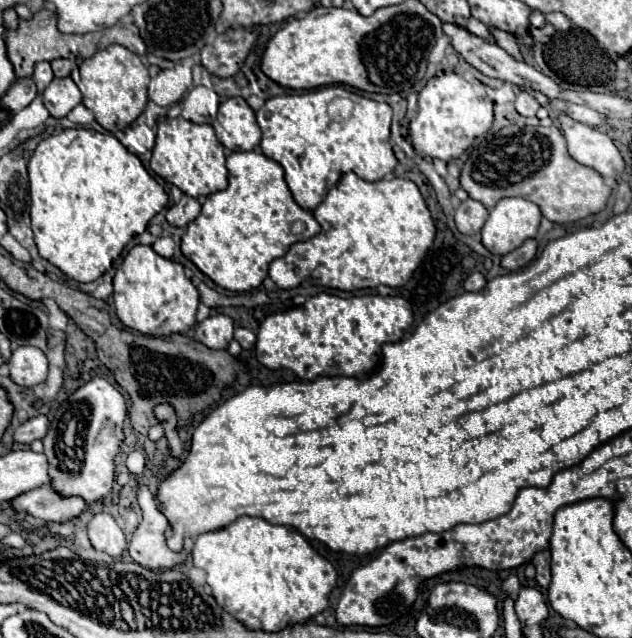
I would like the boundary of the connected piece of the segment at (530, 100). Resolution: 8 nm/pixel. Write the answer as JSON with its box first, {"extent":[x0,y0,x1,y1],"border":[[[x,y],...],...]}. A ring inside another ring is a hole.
{"extent":[515,91,541,117],"border":[[[519,91],[517,99],[515,99],[515,109],[517,109],[521,115],[525,115],[525,117],[535,117],[535,113],[537,113],[539,107],[541,107],[541,105],[535,101],[535,97],[531,97],[529,91]]]}

